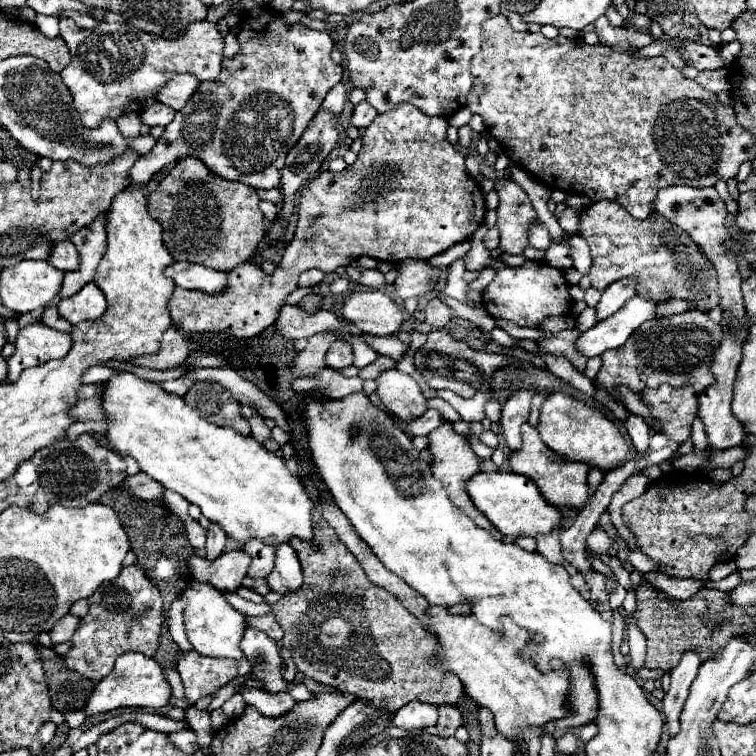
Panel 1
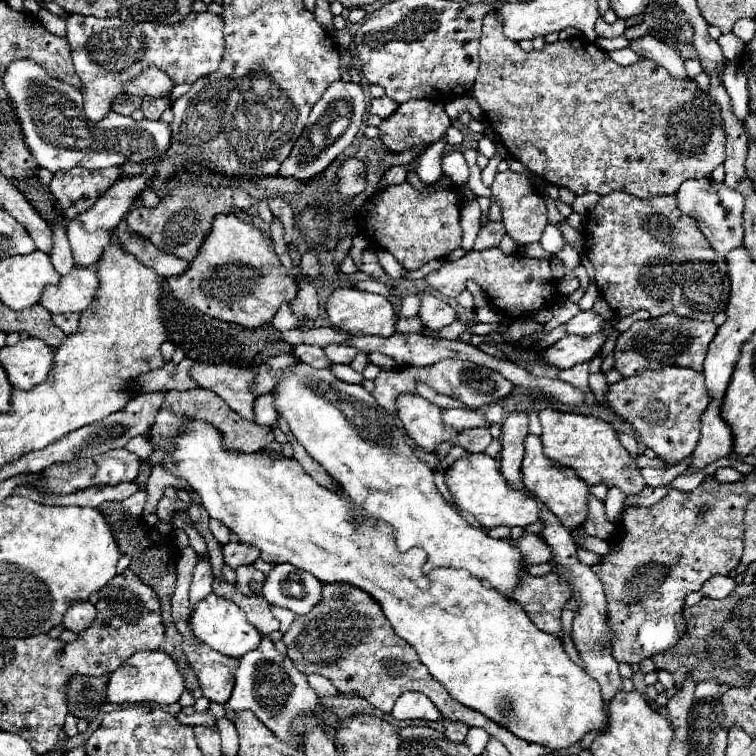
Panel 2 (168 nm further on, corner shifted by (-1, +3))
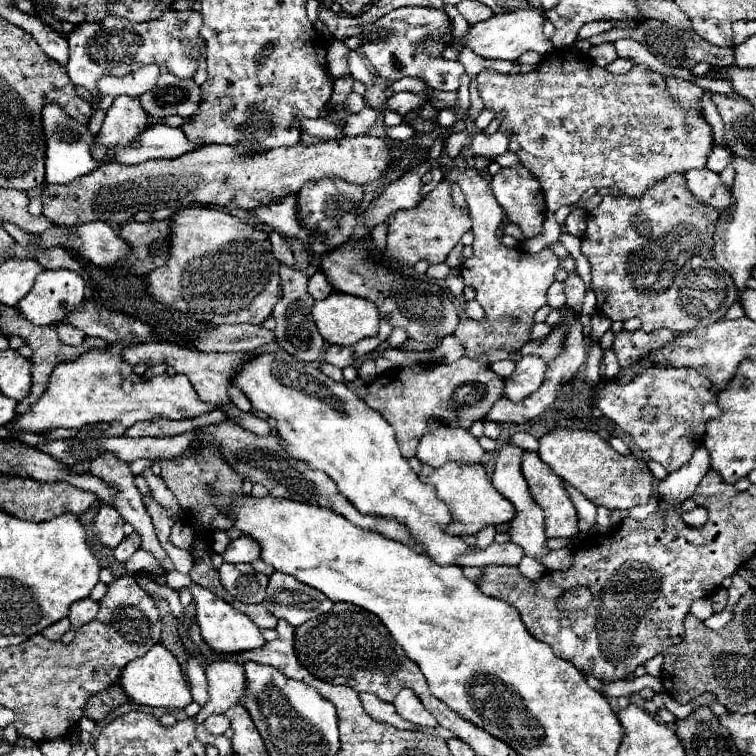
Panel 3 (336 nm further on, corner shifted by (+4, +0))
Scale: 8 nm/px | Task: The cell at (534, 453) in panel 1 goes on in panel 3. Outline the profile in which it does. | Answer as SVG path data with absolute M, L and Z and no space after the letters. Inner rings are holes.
M525 452L523 454L521 470L523 470L523 476L527 480L531 498L545 512L545 534L547 534L547 538L573 538L579 532L577 514L573 510L573 502L569 500L569 496L565 492L563 480L557 474L553 474L553 470L549 470L549 466L545 466L535 452Z

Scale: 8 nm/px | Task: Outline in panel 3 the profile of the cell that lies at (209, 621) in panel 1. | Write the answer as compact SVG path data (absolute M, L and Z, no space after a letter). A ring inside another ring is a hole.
M169 572L167 574L167 586L181 590L181 588L189 588L189 592L193 594L195 600L195 608L197 608L197 622L201 628L201 636L203 640L217 652L225 652L225 654L233 654L233 652L243 652L243 650L253 650L253 648L261 648L265 644L265 638L261 636L261 630L249 620L249 616L245 616L243 612L235 610L231 604L227 604L223 598L219 598L217 594L213 594L207 588L197 586L195 582L191 582L191 578L187 574L181 572Z

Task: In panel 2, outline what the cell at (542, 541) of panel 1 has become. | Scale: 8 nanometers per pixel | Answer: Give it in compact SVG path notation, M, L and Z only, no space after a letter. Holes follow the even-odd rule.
M524 533L518 541L514 541L522 555L524 555L524 561L528 565L536 565L536 563L546 563L552 559L552 551L550 551L550 545L538 535L538 533Z

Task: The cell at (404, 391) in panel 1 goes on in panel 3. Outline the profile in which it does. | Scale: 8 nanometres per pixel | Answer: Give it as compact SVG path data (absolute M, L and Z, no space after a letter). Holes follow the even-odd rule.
M433 422L431 434L427 434L417 448L417 458L429 466L443 466L445 462L481 464L485 450L469 430L451 428L441 422Z

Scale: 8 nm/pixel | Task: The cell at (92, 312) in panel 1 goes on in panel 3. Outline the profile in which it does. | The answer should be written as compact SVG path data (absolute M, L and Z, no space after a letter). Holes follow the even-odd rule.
M43 270L31 292L19 302L21 316L37 326L51 326L65 318L85 296L85 282L71 270Z

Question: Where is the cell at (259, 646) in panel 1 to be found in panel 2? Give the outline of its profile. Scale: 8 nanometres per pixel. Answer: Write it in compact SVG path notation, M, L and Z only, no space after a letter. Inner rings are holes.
M264 635L262 637L262 643L246 653L242 659L240 659L240 667L236 671L236 685L234 685L234 691L230 695L230 699L224 703L226 711L244 711L244 709L250 709L266 727L270 727L282 741L288 741L288 739L294 739L298 745L300 739L298 735L292 731L290 723L304 711L310 711L318 717L320 723L330 723L334 725L334 715L328 713L320 701L318 701L318 695L316 691L308 685L308 679L302 671L298 671L298 667L294 665L292 659L288 659L286 655L278 653L274 643Z

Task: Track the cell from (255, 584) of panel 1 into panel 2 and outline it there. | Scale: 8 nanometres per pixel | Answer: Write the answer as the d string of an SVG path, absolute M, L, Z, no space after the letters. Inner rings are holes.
M246 565L246 567L240 567L236 569L236 575L238 575L238 583L236 583L236 589L244 595L260 595L262 591L262 585L264 585L264 573L256 571L252 565Z

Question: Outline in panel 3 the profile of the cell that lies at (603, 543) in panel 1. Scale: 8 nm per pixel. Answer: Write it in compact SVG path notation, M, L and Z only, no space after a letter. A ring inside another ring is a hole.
M565 484L565 490L571 498L571 502L575 504L577 508L577 516L579 516L579 530L581 532L589 532L593 526L595 526L595 518L597 518L597 506L593 502L589 502L577 488L573 486L567 486Z

